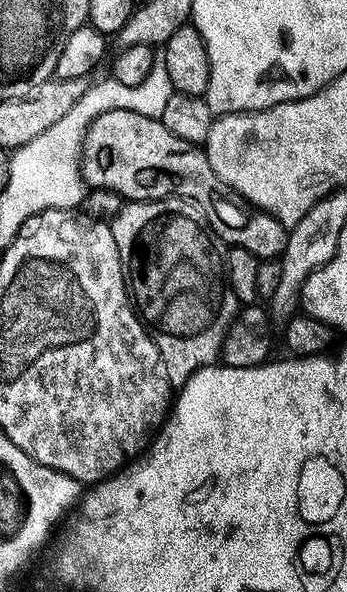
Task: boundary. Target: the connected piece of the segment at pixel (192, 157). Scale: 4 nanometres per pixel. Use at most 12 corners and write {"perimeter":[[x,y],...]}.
{"perimeter":[[126,109],[80,173],[128,201],[193,199],[217,240],[279,260],[289,228],[234,197],[203,150]]}

